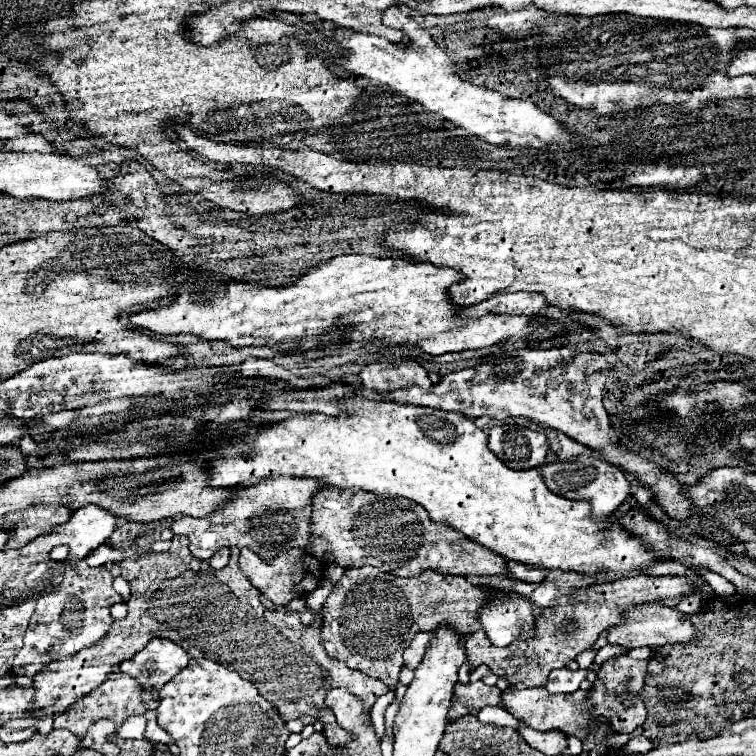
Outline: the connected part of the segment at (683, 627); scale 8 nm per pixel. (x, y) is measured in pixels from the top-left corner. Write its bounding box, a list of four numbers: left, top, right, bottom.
[607,603,699,649]

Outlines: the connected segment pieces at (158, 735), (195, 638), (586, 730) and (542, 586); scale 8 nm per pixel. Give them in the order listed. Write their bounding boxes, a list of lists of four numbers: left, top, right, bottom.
[[144,710,173,745],[31,535,389,747],[503,687,609,747],[531,581,557,607]]

